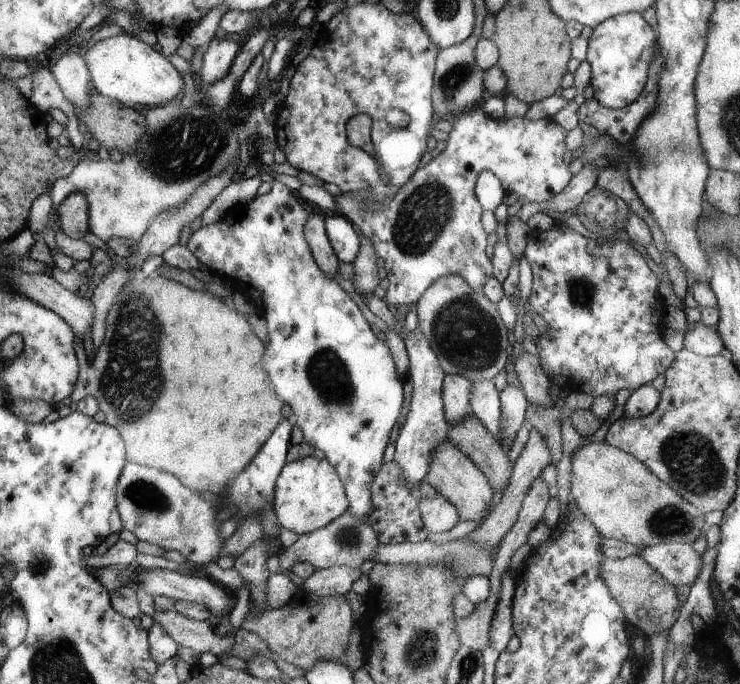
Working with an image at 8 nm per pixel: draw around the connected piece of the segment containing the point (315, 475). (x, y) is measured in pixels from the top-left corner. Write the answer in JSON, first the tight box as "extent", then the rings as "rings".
{"extent":[274,456,349,535],"rings":[[[308,456],[286,463],[285,468],[282,468],[274,495],[274,514],[280,527],[299,535],[308,534],[326,527],[348,508],[349,497],[346,496],[345,484],[329,460]]]}

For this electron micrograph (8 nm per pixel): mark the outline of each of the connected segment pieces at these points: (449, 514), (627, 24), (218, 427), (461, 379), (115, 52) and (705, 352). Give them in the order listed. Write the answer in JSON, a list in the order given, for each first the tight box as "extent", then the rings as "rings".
[{"extent":[421,493,461,534],"rings":[[[440,493],[422,497],[421,516],[428,531],[440,534],[452,530],[461,521],[457,508],[454,508],[454,504],[450,504],[450,501]]]},{"extent":[586,13,656,110],"rings":[[[622,13],[608,18],[590,34],[586,62],[591,67],[592,98],[608,110],[629,106],[644,93],[649,82],[650,64],[654,62],[656,34],[646,24],[646,15]]]},{"extent":[72,274,282,497],"rings":[[[158,274],[150,277],[138,277],[130,280],[124,290],[118,294],[116,302],[112,304],[106,318],[106,331],[102,345],[94,356],[90,368],[81,368],[81,376],[78,376],[72,402],[78,402],[86,396],[92,396],[98,402],[98,406],[106,415],[105,423],[117,428],[125,440],[126,460],[142,466],[156,468],[176,476],[186,488],[197,492],[212,492],[217,497],[222,497],[224,490],[230,486],[230,482],[246,469],[246,466],[258,455],[258,452],[270,439],[270,436],[282,422],[282,400],[273,388],[269,373],[262,368],[262,356],[264,344],[256,338],[252,332],[248,318],[244,314],[236,314],[236,310],[230,310],[226,302],[222,302],[218,296],[214,296],[204,290],[194,290],[173,279],[164,278]]]},{"extent":[442,374,472,424],"rings":[[[445,374],[442,384],[442,400],[446,420],[458,424],[470,416],[472,381],[462,374]]]},{"extent":[86,32,184,110],"rings":[[[126,32],[100,40],[92,48],[88,48],[86,64],[90,66],[94,88],[102,96],[108,96],[130,107],[140,104],[147,110],[164,106],[172,101],[172,98],[182,90],[182,84],[184,84],[182,76],[168,62],[168,58],[164,58],[160,52],[154,50],[152,45]]]},{"extent":[683,323,724,357],"rings":[[[696,323],[691,326],[690,331],[686,332],[683,341],[683,348],[691,350],[703,357],[718,356],[724,348],[722,338],[716,327],[704,326],[702,323]]]}]

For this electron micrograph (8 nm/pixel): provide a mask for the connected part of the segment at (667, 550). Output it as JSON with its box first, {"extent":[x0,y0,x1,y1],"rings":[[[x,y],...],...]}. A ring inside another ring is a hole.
{"extent":[639,543,702,586],"rings":[[[660,543],[643,547],[639,555],[674,586],[692,586],[702,570],[702,555],[689,544]]]}

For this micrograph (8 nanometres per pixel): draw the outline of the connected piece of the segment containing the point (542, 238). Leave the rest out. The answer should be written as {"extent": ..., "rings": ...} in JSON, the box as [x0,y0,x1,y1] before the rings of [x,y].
{"extent":[522,224,676,398],"rings":[[[555,224],[548,230],[533,229],[522,254],[533,274],[527,306],[548,324],[537,344],[540,364],[548,377],[567,378],[572,389],[596,398],[606,394],[615,396],[624,388],[634,391],[652,383],[658,374],[672,366],[676,355],[660,338],[658,330],[664,320],[664,300],[658,292],[658,276],[630,244],[616,241],[601,245],[570,228],[562,229]]]}

